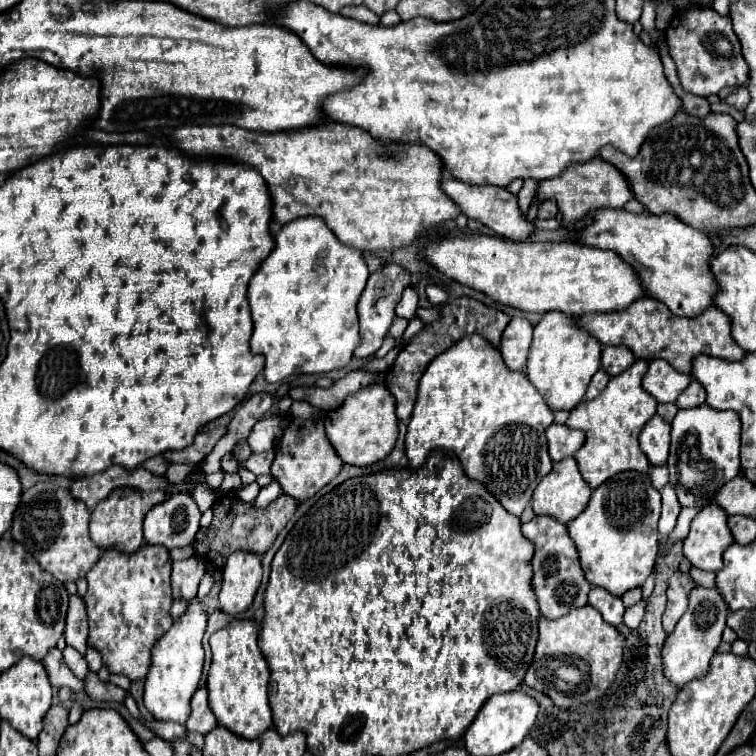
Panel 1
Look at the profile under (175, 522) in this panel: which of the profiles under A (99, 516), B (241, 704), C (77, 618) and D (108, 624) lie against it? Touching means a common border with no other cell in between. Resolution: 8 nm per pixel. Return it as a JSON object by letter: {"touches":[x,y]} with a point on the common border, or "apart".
{"A":{"touches":[147,512]},"B":"apart","C":"apart","D":{"touches":[158,544]}}

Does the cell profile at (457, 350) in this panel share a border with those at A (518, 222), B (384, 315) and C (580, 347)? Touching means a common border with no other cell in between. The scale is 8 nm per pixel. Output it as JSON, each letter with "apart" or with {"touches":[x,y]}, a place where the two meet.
{"A":"apart","B":"apart","C":{"touches":[538,391]}}

